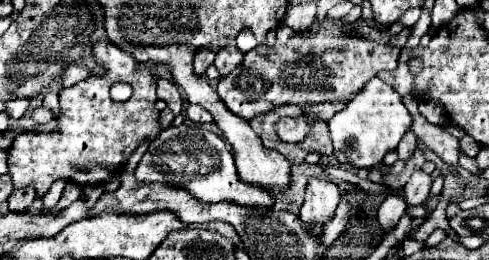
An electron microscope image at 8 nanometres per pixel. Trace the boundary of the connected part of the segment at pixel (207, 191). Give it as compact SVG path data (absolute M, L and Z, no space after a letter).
M195 124L197 130L193 134L185 134L181 138L171 140L167 152L151 152L147 150L137 164L133 176L137 182L161 182L161 184L173 184L177 188L187 190L191 196L197 200L207 200L207 202L233 202L239 206L255 206L255 208L275 208L277 200L273 192L267 192L261 186L253 186L247 182L241 182L237 174L237 166L231 160L223 160L221 152L231 152L227 142L217 136L211 130L205 130L203 126Z

